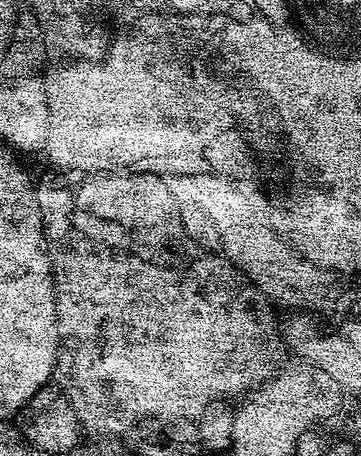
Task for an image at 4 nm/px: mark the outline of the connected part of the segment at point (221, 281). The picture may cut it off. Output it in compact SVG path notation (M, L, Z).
M96 174L81 183L82 187L74 190L74 211L72 212L72 232L68 232L62 250L53 255L52 269L54 272L54 303L56 304L56 324L58 325L58 359L54 365L53 381L56 383L57 389L61 390L64 397L68 400L68 404L72 404L72 412L76 412L79 423L83 427L86 426L91 430L94 436L122 436L129 432L138 422L148 420L149 418L160 418L167 420L191 419L197 420L213 402L221 402L223 400L231 400L239 394L245 395L249 391L253 391L258 387L266 384L278 371L284 366L282 357L288 354L286 343L283 341L282 326L280 318L274 315L275 307L272 305L271 299L267 298L229 258L218 252L202 250L198 246L193 246L188 240L188 232L184 232L184 224L180 224L180 203L174 196L174 191L170 188L170 183L166 179L156 176L155 174Z

